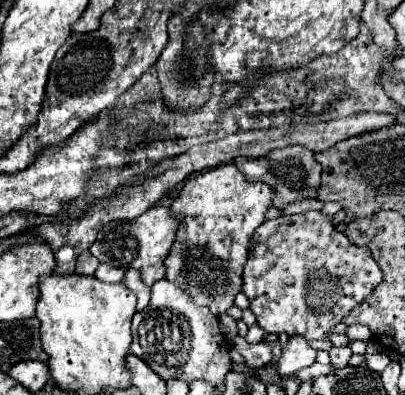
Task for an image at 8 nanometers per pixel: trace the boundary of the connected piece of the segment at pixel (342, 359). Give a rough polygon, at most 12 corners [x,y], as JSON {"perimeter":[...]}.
{"perimeter":[[332,347],[334,369],[346,367],[352,357],[350,347]]}

